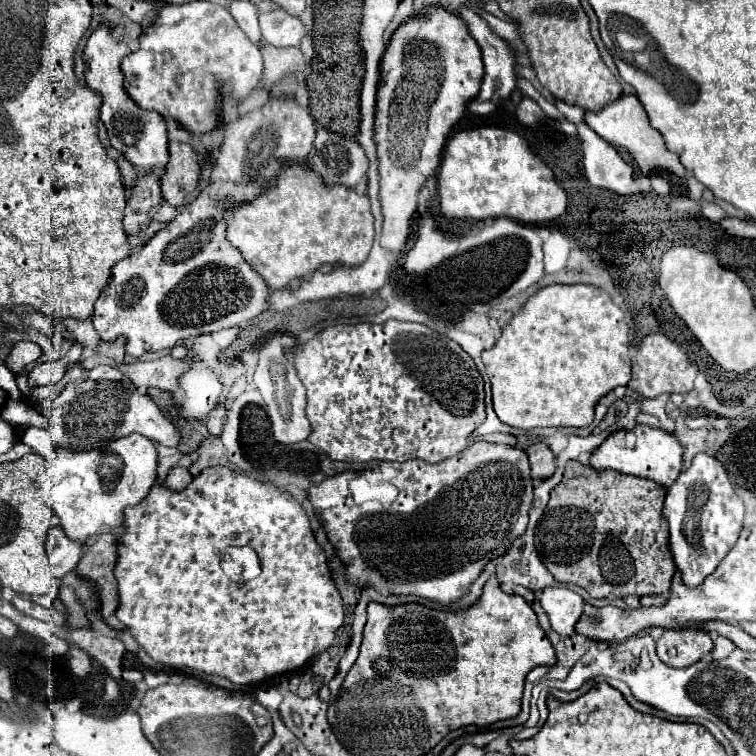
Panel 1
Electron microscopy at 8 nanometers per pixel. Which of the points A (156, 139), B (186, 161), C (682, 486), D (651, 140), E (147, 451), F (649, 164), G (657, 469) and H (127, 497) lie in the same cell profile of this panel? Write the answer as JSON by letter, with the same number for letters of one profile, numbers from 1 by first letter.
{"A":1,"B":2,"C":3,"D":4,"E":5,"F":4,"G":6,"H":5}

